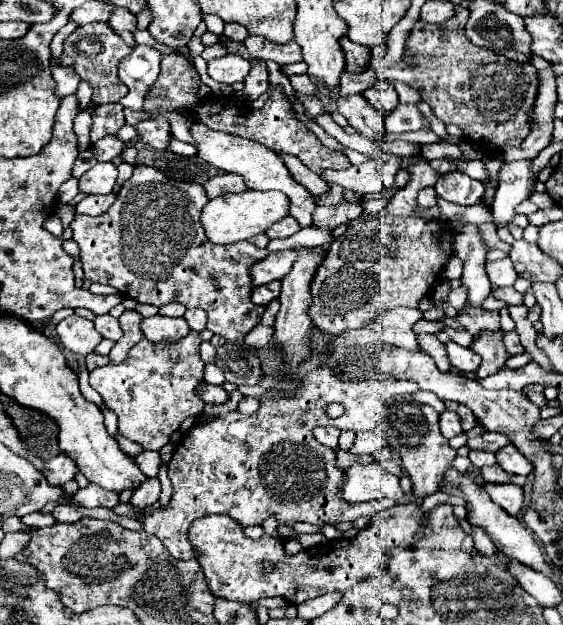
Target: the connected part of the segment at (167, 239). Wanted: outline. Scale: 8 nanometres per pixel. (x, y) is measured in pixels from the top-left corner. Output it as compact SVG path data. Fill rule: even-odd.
M135 167L133 175L121 191L117 193L115 203L99 217L75 215L71 221L73 241L81 249L81 263L87 279L93 283L103 283L115 287L123 297L135 299L137 303L149 303L155 307L163 307L171 301L181 303L183 307L201 307L207 311L207 329L215 335L221 335L227 341L243 339L261 319L265 307L255 305L251 297L251 277L249 267L267 255L267 249L257 249L249 241L231 243L231 245L215 245L211 243L203 227L199 223L199 215L203 205L207 203L205 189L197 183L173 181L165 173L153 167Z

